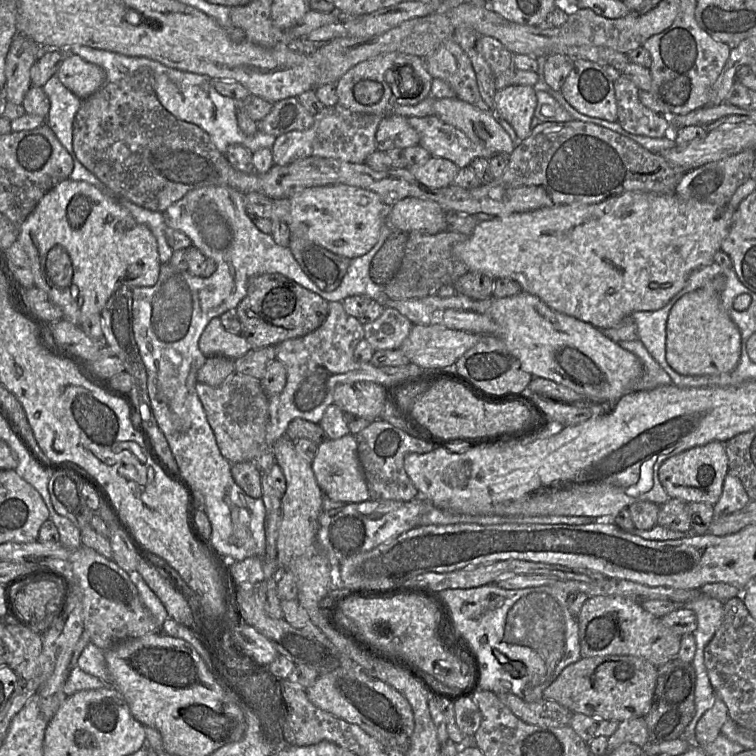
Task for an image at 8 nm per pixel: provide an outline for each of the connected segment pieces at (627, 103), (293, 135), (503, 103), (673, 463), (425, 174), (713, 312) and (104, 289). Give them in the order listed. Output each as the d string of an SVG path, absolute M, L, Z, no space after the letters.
M625 75L614 80L617 103L617 121L631 134L653 138L664 137L669 123L654 113L639 100L639 88Z
M339 104L325 106L314 115L314 122L307 130L294 130L275 138L271 148L274 165L290 164L306 157L322 157L361 164L376 150L375 135L383 115L350 111Z
M512 84L496 91L494 113L506 120L518 139L524 141L532 131L531 121L536 105L535 87Z
M712 441L669 457L659 467L658 477L671 499L679 499L688 504L704 502L715 505L721 497L723 483L728 472L725 443Z
M430 156L425 163L407 169L417 181L430 188L451 185L459 171L459 167L453 162L433 156Z
M716 277L703 288L685 294L673 305L666 327L666 359L677 373L718 375L736 368L741 353L741 334L720 300L725 284L724 277Z
M69 178L60 182L47 192L38 202L34 210L19 226L18 241L29 258L31 271L34 277L34 286L43 290L47 294L49 300L62 310L62 318L64 320L67 320L78 327L86 318L94 314L100 314L110 297L118 290L132 290L136 287L153 286L159 277L161 262L159 259L157 239L151 230L147 226L138 223L131 213L125 207L121 206L116 200L104 195L95 186L84 181L74 181Z

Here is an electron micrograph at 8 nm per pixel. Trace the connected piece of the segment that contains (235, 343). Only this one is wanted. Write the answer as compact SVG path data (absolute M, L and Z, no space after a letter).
M219 317L211 319L204 329L199 349L206 356L224 356L235 360L252 349L241 334L233 334L225 329Z

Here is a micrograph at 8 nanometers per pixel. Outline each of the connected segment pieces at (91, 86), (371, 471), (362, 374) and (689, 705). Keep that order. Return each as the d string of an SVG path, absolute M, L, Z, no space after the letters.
M77 55L65 56L56 76L67 90L81 100L93 95L105 83L103 69Z
M381 418L371 420L370 424L355 437L358 458L372 499L409 501L418 496L418 491L404 468L405 456L410 453L431 452L437 447L436 445L426 442Z
M329 302L328 315L327 315L325 321L323 322L323 324L319 328L317 328L315 331L313 331L305 336L288 339L288 340L282 341L282 342L278 343L277 345L275 345L276 358L285 365L286 370L287 370L287 381L286 381L286 385L285 385L284 389L282 390L282 392L280 394L275 395L275 396L269 396L269 398L268 398L269 420L268 420L267 427L266 427L266 442L268 445L272 446L272 444L276 440L278 440L280 437L285 435L289 423L295 418L301 418L301 419L307 420L312 423L320 423L327 407L330 406L331 404L333 404L334 389L338 384L352 383L352 382L356 382L356 381L368 381L368 382L380 384L383 387L388 388L393 391L394 389L399 388L399 387L409 384L409 383L427 381L427 380L443 377L446 375L450 375L453 373L458 373L454 368L434 368L434 369L429 369L429 370L423 370L421 367L419 367L413 363L409 363L407 365L399 366L399 367L376 367L371 362L358 362L354 358L354 351L356 349L357 344L364 338L365 338L365 333L364 333L363 325L359 322L358 318L348 315L344 311L344 308L343 308L341 302Z
M678 657L656 668L657 678L650 709L645 716L648 740L655 744L682 738L695 712L696 673L692 663Z

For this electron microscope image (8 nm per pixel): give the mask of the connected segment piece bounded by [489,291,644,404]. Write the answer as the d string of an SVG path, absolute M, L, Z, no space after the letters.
M521 291L506 298L492 296L489 301L490 315L497 324L495 337L502 340L508 350L519 359L523 370L533 377L546 378L573 390L583 401L613 404L623 395L634 391L636 382L644 374L643 364L636 355L621 348L590 323L553 310L535 295Z

